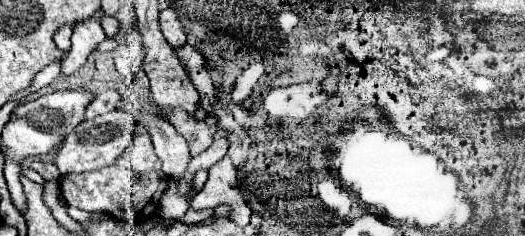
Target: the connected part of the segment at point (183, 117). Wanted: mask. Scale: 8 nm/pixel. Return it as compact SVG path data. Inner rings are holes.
M145 99L145 105L151 105L157 111L157 117L169 121L179 135L185 137L185 141L189 143L189 151L193 155L199 155L203 151L207 151L213 143L213 135L215 129L211 129L209 125L205 125L205 121L197 121L193 115L189 115L183 107L175 107L175 109L161 109L157 103L153 103L153 99Z

